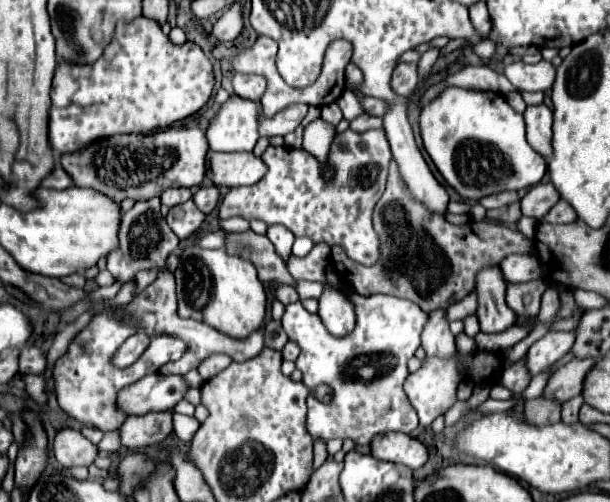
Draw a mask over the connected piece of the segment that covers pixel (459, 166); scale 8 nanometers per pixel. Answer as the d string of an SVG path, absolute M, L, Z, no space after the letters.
M447 88L421 110L421 138L445 182L471 202L505 190L523 190L541 182L547 160L525 138L525 122L497 92Z

